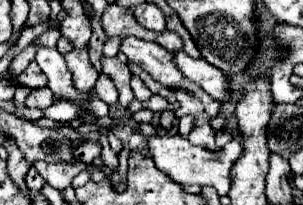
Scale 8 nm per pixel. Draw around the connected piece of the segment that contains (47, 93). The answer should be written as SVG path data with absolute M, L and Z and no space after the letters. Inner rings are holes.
M41 88L41 90L31 90L31 94L27 96L25 104L31 106L31 104L49 104L51 106L51 96L53 92L49 88Z

